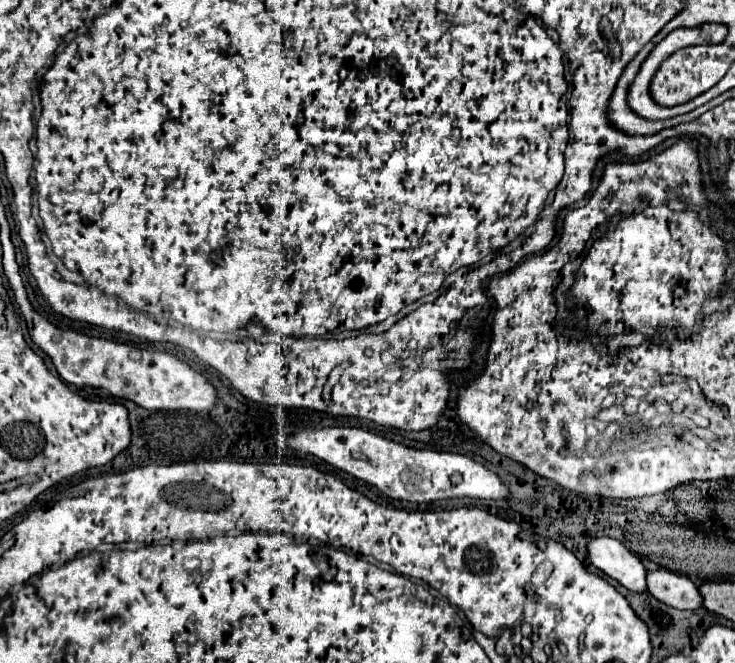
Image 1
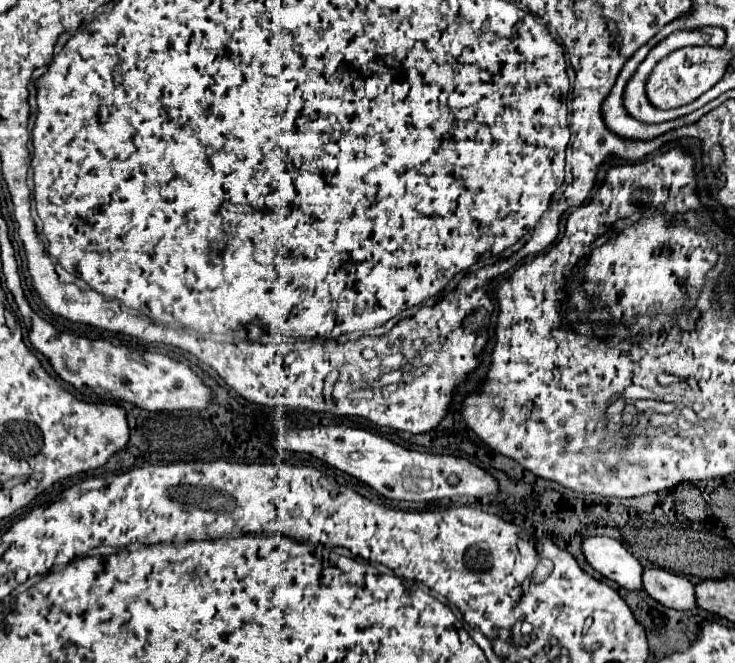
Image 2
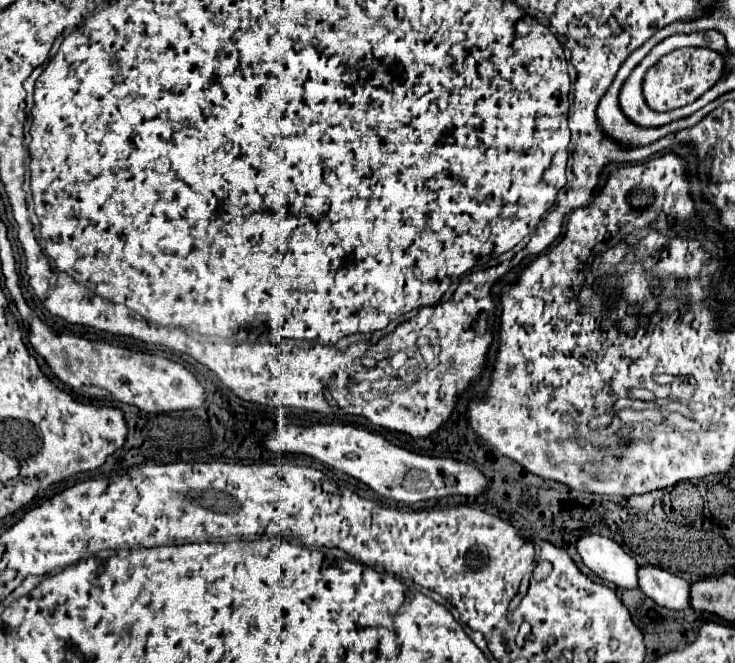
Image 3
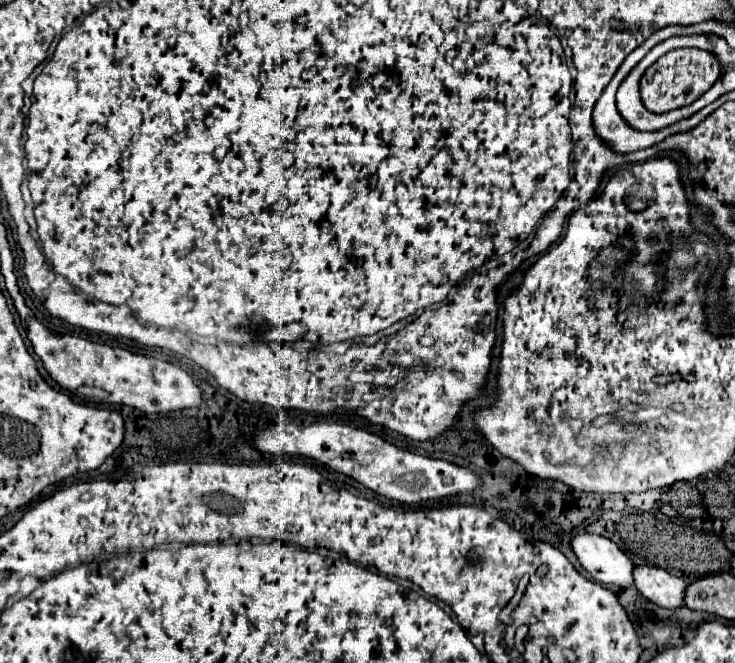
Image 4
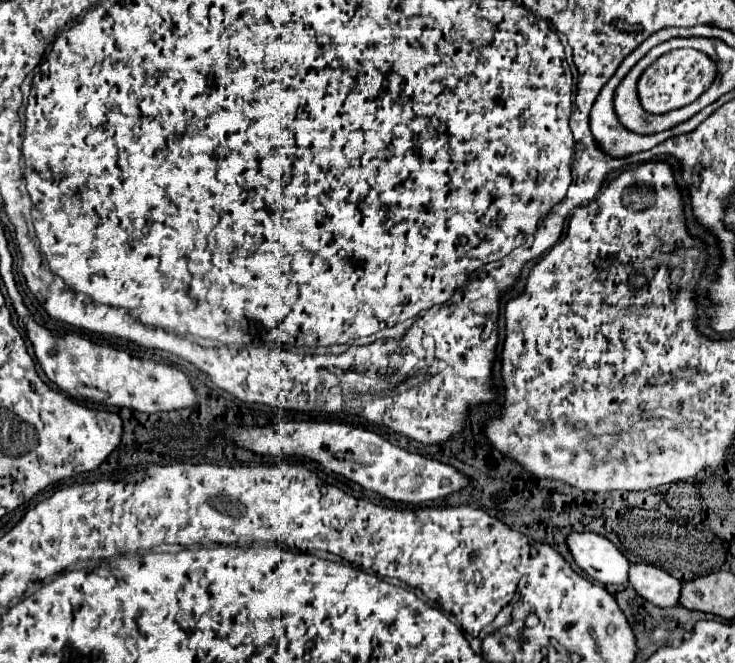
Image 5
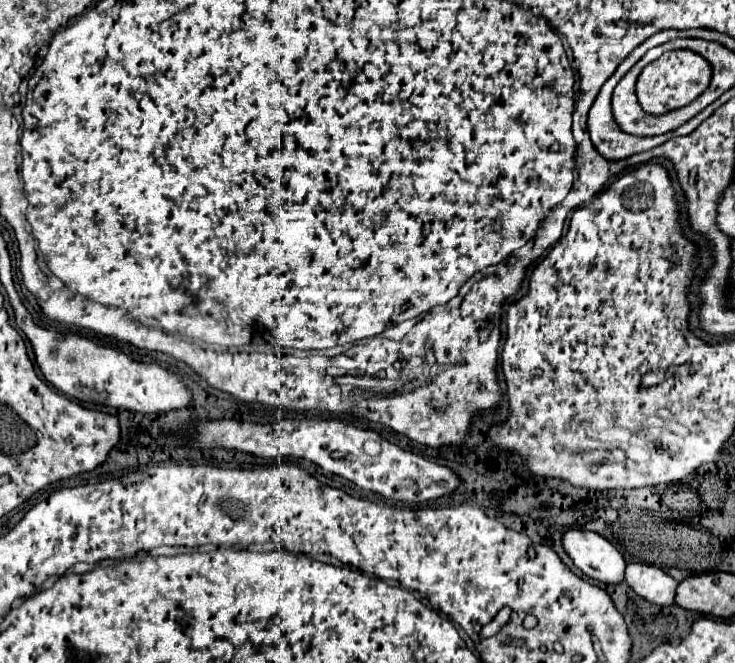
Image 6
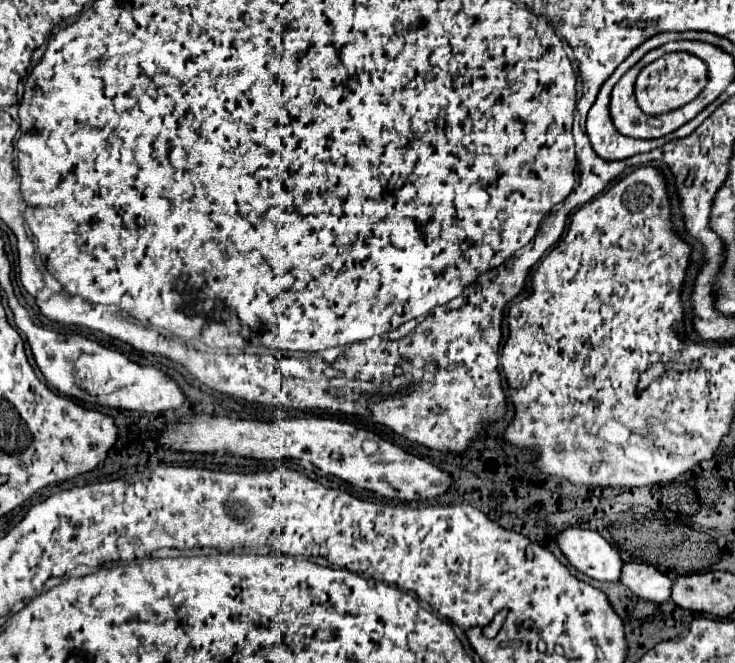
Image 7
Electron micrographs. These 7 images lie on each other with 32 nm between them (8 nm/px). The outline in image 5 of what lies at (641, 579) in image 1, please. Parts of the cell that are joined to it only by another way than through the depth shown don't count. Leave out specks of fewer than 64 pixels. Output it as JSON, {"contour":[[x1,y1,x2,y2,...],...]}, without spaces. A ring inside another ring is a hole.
{"contour":[[570,532,566,546,574,562,602,584,628,584,630,562,604,536,594,532]]}

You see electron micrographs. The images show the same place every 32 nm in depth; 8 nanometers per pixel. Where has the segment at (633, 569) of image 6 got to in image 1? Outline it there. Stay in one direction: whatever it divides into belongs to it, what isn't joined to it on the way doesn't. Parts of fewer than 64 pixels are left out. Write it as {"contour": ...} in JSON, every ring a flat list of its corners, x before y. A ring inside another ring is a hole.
{"contour":[[670,570,648,572,646,588,656,600,678,610,698,610,702,606,702,596,698,594,696,584]]}

